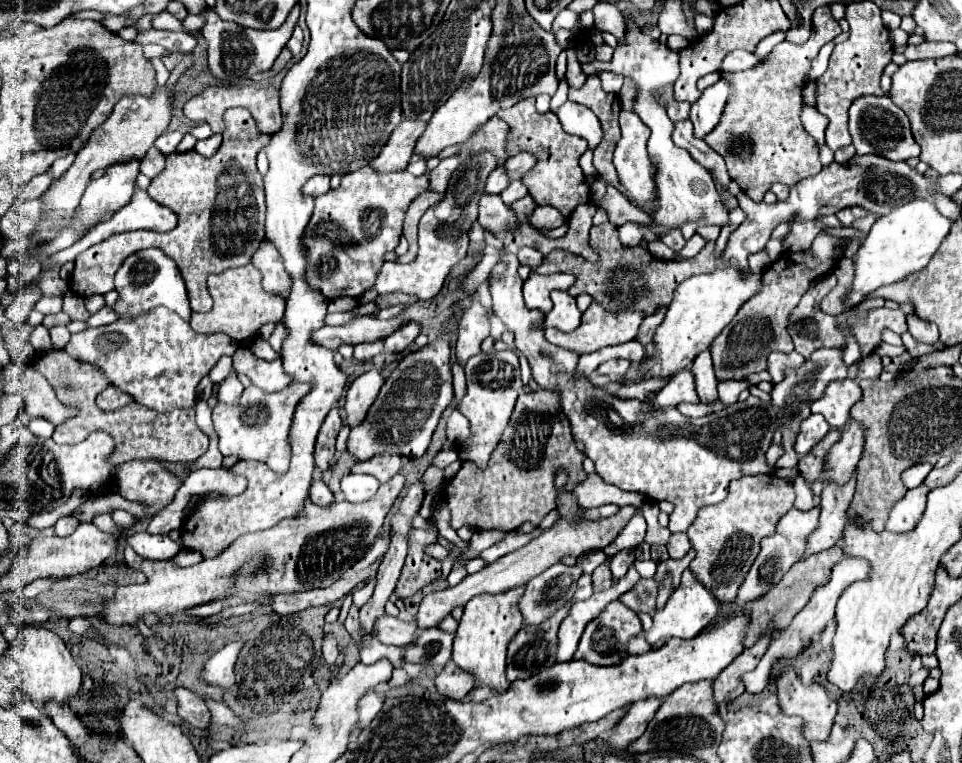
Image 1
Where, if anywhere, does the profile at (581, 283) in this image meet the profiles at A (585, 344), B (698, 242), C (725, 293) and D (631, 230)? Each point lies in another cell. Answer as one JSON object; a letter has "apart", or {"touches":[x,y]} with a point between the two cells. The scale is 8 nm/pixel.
{"A":{"touches":[618,311]},"B":{"touches":[698,253]},"C":{"touches":[690,277]},"D":{"touches":[620,241]}}

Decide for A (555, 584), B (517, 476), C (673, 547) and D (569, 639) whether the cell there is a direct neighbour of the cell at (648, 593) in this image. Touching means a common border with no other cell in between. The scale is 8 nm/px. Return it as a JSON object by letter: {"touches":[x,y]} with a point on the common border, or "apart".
{"A":"apart","B":"apart","C":"apart","D":{"touches":[630,589]}}

